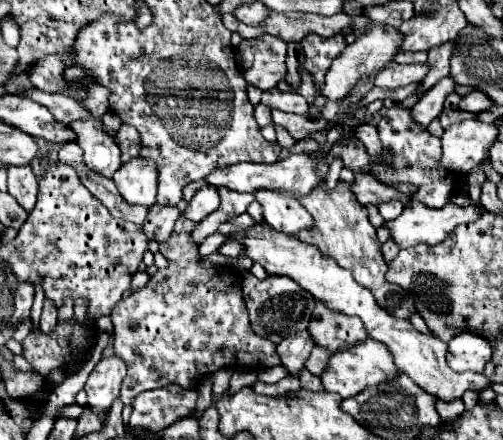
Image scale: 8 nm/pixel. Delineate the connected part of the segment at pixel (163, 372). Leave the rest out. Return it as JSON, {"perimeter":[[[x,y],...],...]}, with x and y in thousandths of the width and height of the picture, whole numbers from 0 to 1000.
{"perimeter":[[[358,486],[342,536],[330,550],[322,550],[318,577],[334,591],[334,609],[314,614],[282,659],[270,659],[254,677],[239,682],[219,714],[227,732],[227,800],[231,809],[247,814],[254,832],[254,850],[243,868],[243,895],[239,895],[239,909],[247,918],[262,918],[278,891],[306,886],[330,873],[358,873],[366,882],[386,882],[402,855],[425,850],[441,836],[525,841],[557,827],[549,786],[537,773],[509,764],[497,750],[493,709],[481,682],[477,632],[449,609],[410,614],[394,605],[398,577],[390,555],[378,545],[382,518],[386,505],[378,505]]]}

